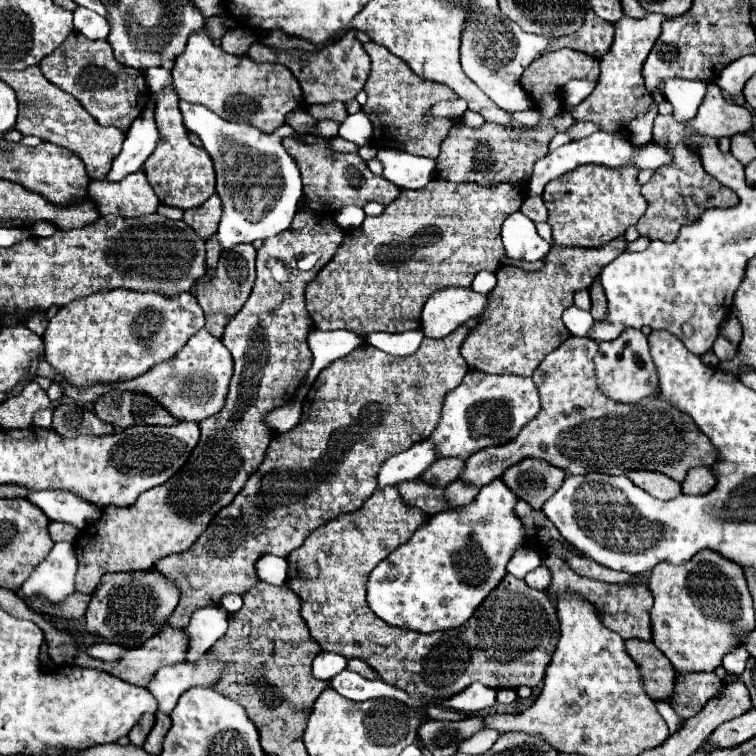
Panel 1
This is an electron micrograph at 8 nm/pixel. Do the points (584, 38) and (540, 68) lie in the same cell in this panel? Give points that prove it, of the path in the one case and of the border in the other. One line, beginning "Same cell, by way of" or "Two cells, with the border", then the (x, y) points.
Two cells, with the border (543, 53), (561, 50), (562, 48), (571, 48), (599, 59)

